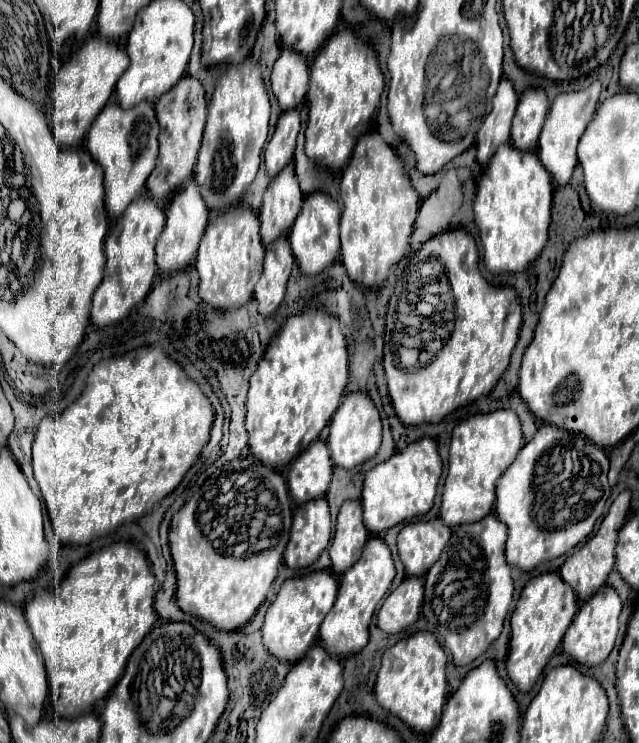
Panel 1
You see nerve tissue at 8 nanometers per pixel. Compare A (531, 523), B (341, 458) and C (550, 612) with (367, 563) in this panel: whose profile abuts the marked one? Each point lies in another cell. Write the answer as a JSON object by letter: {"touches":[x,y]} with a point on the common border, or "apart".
{"A":"apart","B":"apart","C":"apart"}

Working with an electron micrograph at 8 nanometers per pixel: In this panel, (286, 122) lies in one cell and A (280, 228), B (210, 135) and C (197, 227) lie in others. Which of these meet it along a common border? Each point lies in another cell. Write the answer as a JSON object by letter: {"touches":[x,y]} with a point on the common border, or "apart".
{"A":{"touches":[281,170]},"B":{"touches":[264,146]},"C":"apart"}

